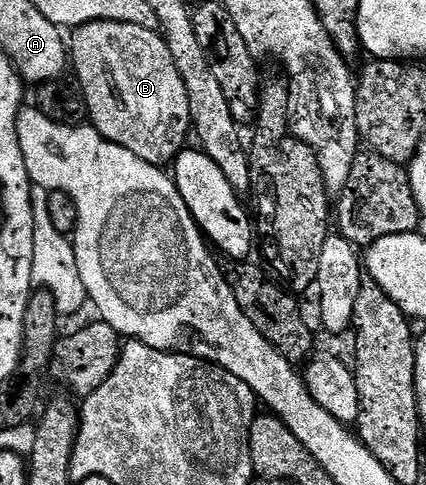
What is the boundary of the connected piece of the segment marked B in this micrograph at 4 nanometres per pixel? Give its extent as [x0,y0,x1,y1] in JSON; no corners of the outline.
[71,22,191,165]

